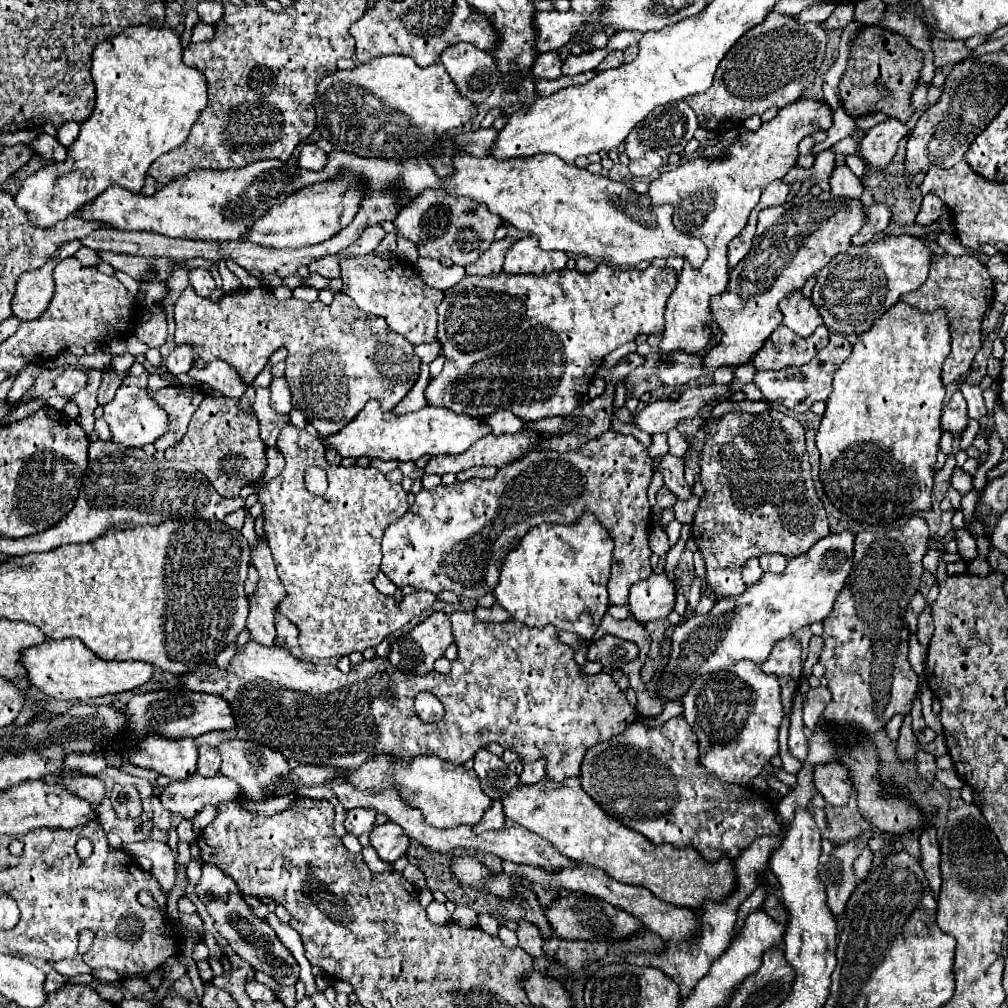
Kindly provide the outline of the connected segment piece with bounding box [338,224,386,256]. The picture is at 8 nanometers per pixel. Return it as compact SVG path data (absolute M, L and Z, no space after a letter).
M380 224L376 226L368 226L368 230L364 230L364 234L348 248L344 248L338 256L366 256L370 252L374 252L374 248L384 240L386 232L382 230Z

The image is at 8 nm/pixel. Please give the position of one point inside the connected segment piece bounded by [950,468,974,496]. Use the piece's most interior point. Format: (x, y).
(962, 482)

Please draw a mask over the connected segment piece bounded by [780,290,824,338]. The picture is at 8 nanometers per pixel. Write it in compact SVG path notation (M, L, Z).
M800 290L796 294L792 294L790 298L782 300L780 310L784 314L782 324L788 326L790 330L794 330L802 338L810 336L818 326L824 324L820 318L820 312L812 304L812 300L804 298Z

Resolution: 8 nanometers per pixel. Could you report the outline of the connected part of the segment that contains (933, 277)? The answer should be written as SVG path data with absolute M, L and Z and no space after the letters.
M942 256L942 258L934 258L932 268L930 268L930 276L928 280L910 294L904 294L904 302L920 308L922 312L932 312L936 308L946 308L948 310L948 320L950 320L950 334L952 334L952 350L948 354L948 358L944 360L942 366L942 382L950 384L950 382L958 382L968 370L970 364L976 356L976 352L982 346L980 340L980 324L984 318L984 312L988 310L988 294L990 294L990 302L994 300L994 288L992 288L992 280L988 276L986 266L974 258L974 256Z

